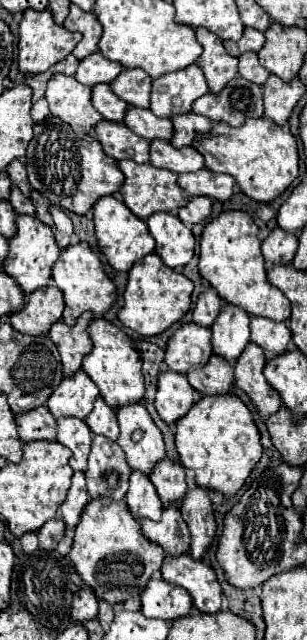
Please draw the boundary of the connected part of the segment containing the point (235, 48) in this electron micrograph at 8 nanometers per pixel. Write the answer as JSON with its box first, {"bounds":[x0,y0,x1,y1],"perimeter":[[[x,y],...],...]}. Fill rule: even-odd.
{"bounds":[224,28,266,56],"perimeter":[[[244,28],[244,36],[238,40],[238,42],[224,42],[224,48],[232,54],[232,56],[240,56],[244,52],[258,52],[262,46],[264,46],[266,38],[260,30],[250,30],[250,28]]]}

